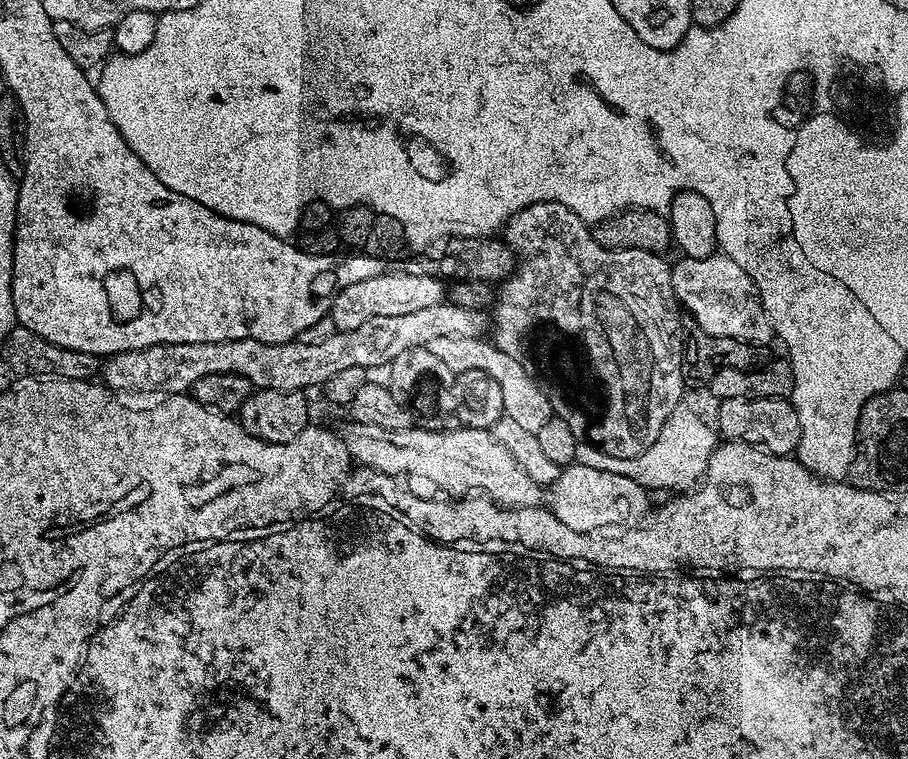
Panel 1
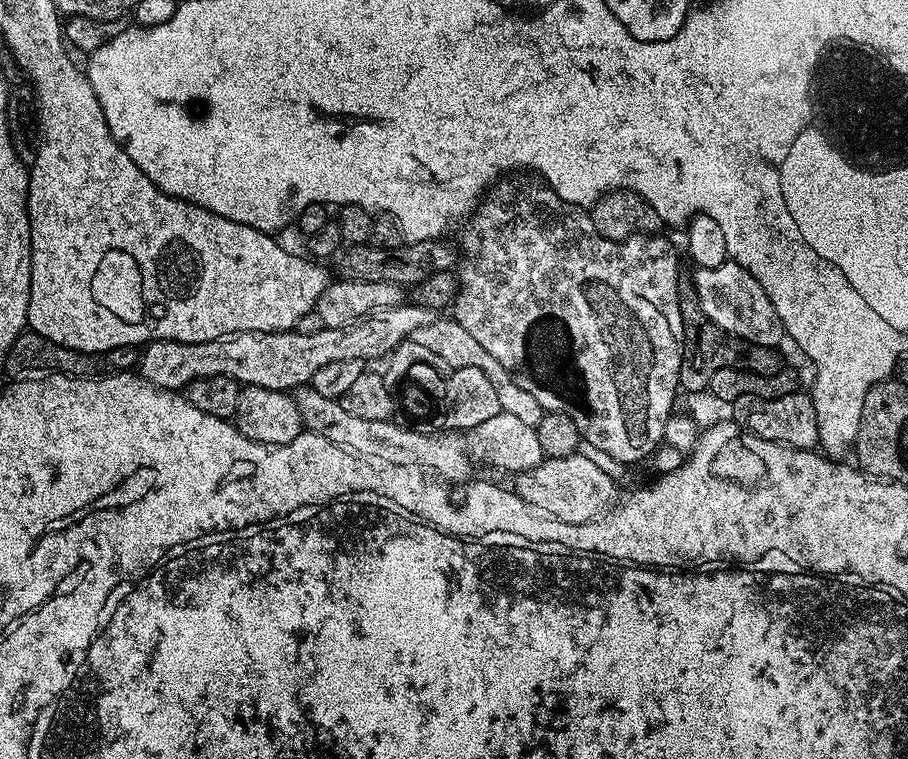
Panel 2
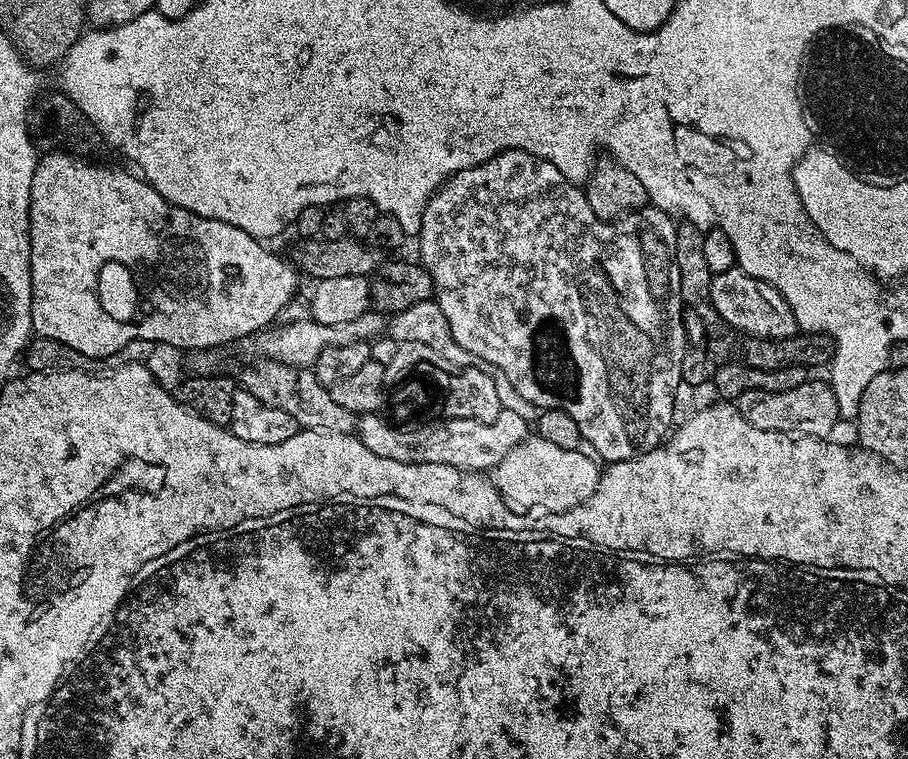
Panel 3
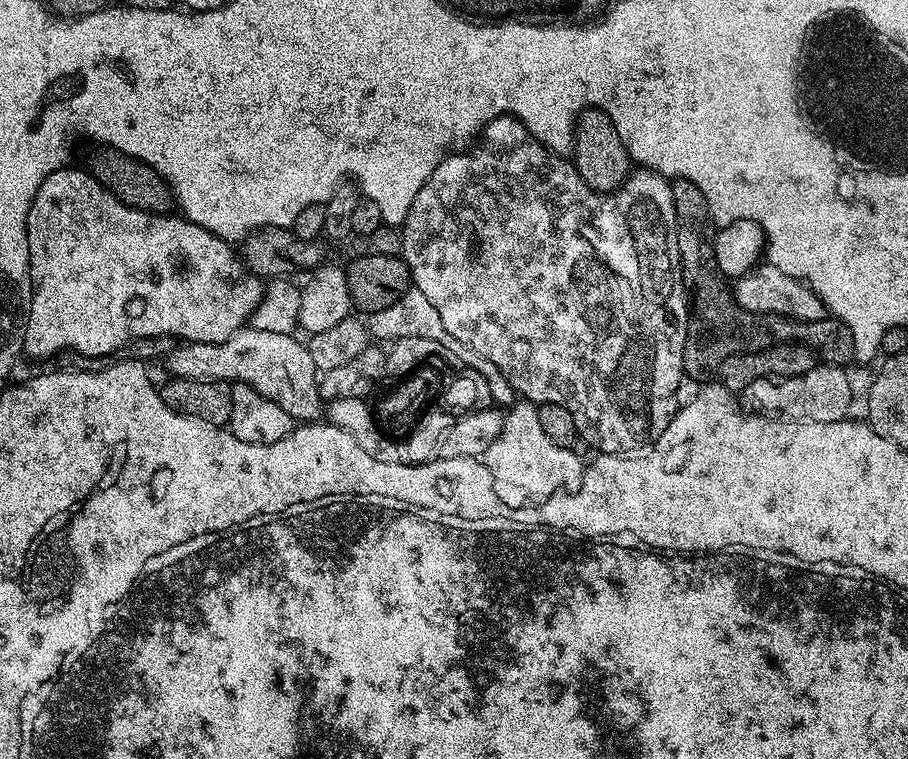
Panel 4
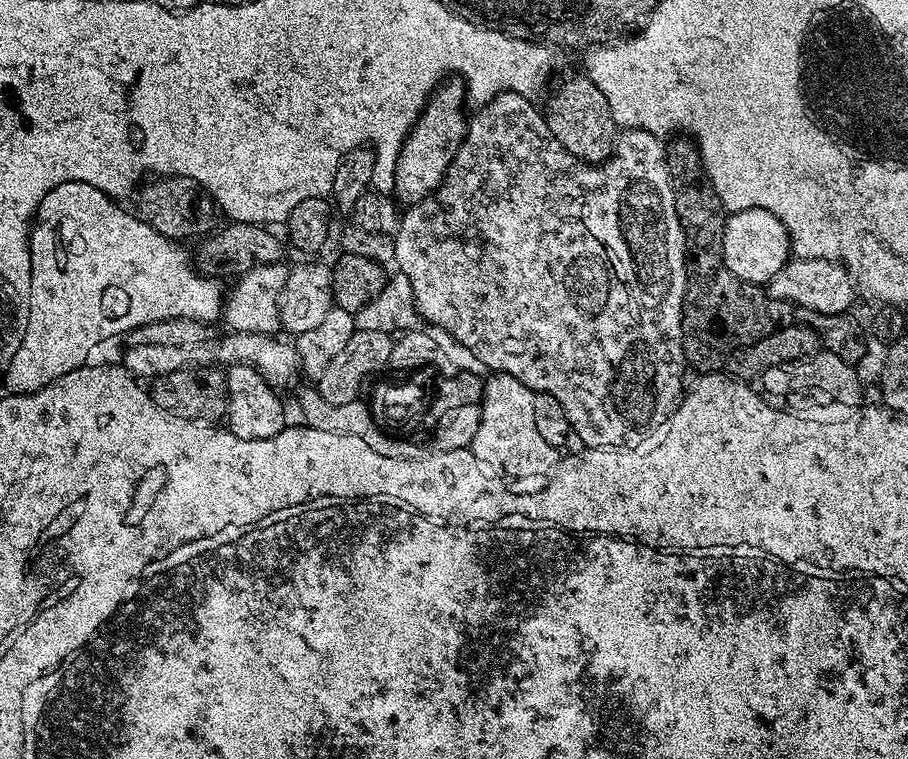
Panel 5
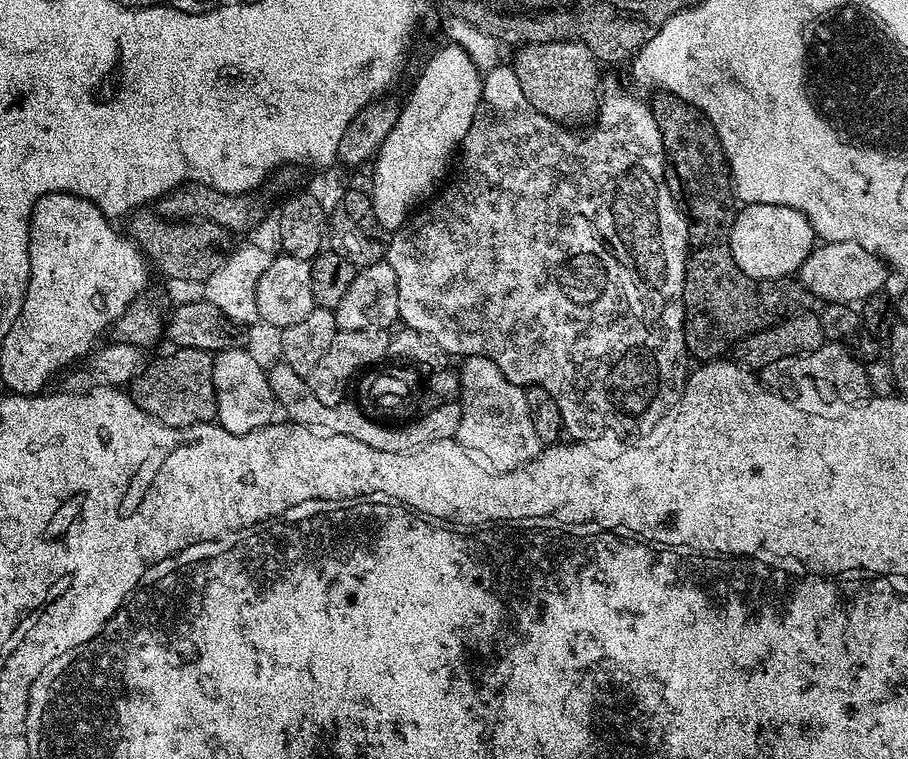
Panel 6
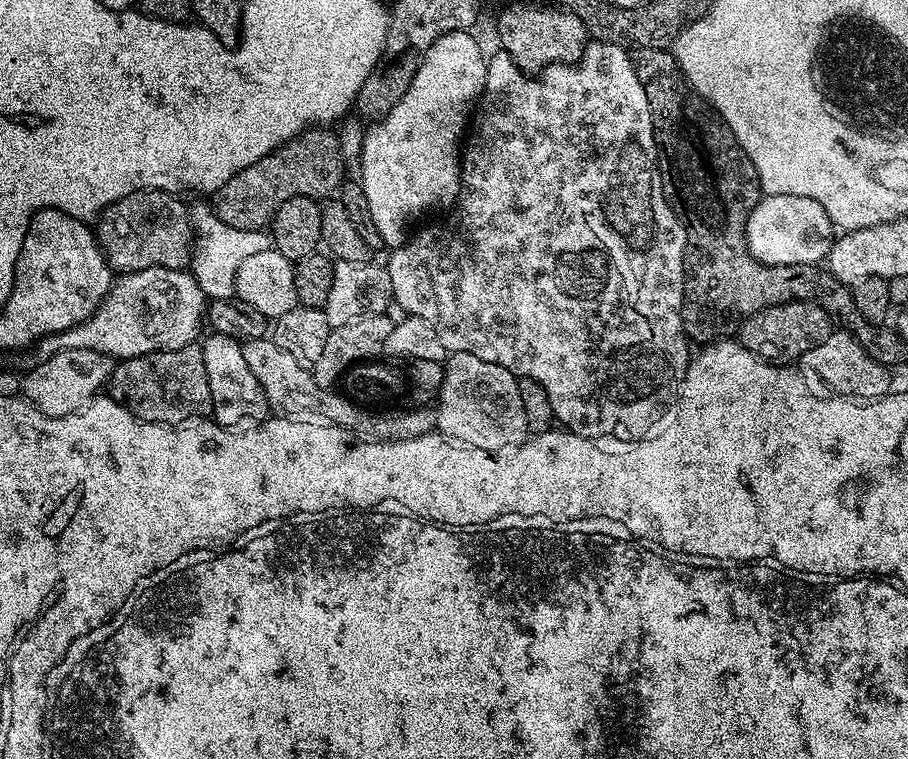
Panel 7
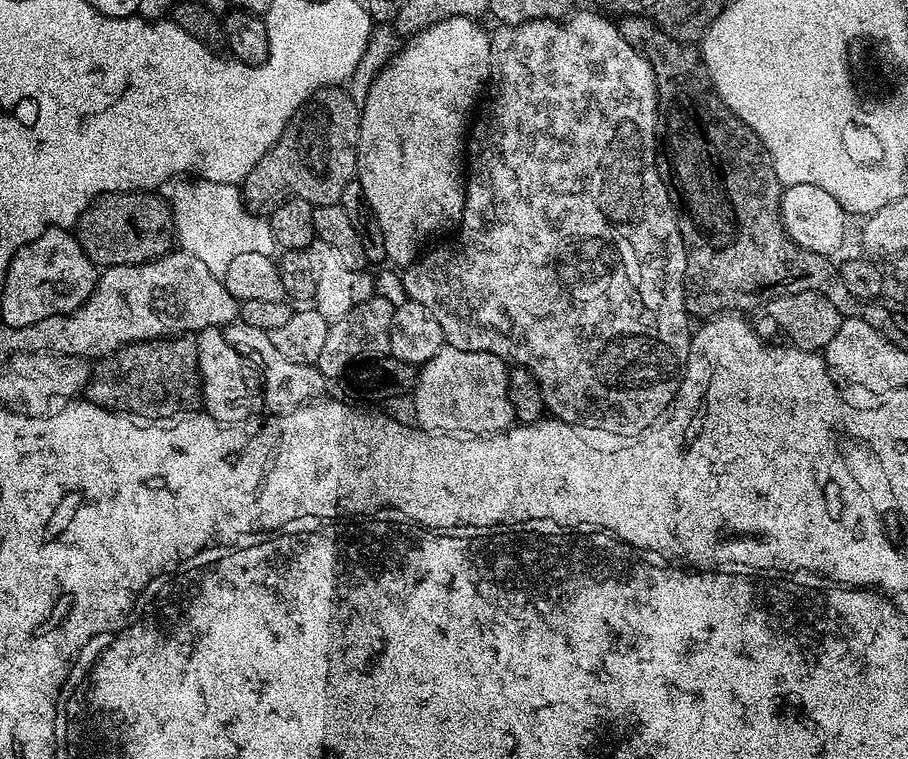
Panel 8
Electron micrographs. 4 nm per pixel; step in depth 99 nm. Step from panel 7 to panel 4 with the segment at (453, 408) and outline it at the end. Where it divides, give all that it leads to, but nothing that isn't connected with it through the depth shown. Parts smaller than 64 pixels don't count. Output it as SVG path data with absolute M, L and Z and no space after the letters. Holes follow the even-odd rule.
M517 402L507 409L502 434L498 434L498 438L494 438L491 446L484 451L482 459L484 466L490 470L492 491L498 494L498 498L502 502L506 502L508 508L539 506L565 490L579 489L580 481L586 475L586 464L580 461L580 456L576 450L558 446L558 442L552 441L544 433L542 422L538 418L538 407L531 402Z

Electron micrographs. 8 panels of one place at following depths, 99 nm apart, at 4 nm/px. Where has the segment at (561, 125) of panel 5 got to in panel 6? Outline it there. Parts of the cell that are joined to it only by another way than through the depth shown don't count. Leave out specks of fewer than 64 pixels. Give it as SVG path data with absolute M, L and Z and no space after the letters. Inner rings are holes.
M525 43L523 46L517 47L515 52L514 67L517 74L520 75L518 86L522 90L522 94L526 94L526 102L530 102L530 106L534 106L534 110L538 110L554 123L565 126L580 126L576 124L584 123L587 125L595 117L598 111L598 97L595 87L595 69L592 68L592 56L589 55L588 49L578 44L539 47Z

